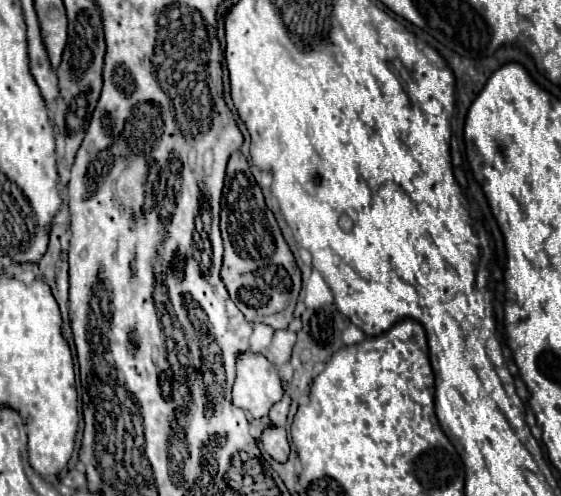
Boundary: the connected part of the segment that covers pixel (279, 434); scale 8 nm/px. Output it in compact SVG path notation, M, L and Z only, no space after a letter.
M266 426L262 432L262 446L264 450L278 462L284 462L288 458L290 446L286 440L286 430L282 426Z

